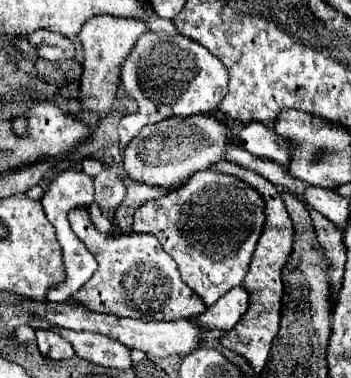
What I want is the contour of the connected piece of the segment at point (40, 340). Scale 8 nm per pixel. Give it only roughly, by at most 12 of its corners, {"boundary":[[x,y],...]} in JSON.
{"boundary":[[37,330],[37,344],[47,358],[75,354],[71,342],[53,330]]}

